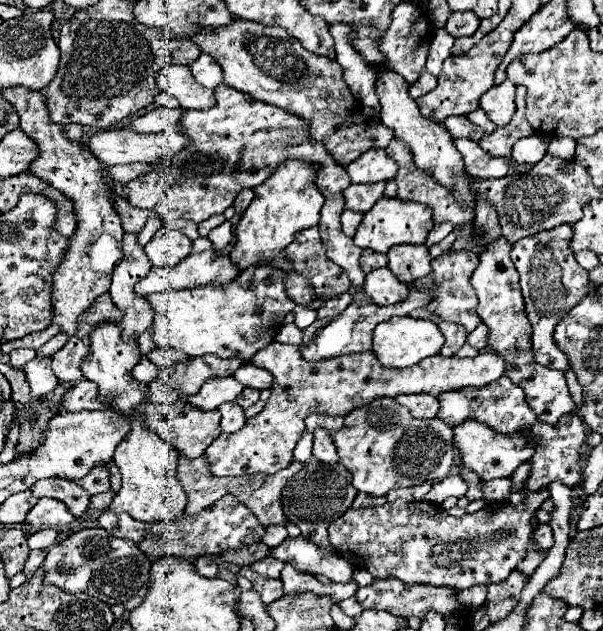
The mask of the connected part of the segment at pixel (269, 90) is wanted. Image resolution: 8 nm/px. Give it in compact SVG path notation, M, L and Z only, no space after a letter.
M233 17L233 21L229 25L197 29L197 35L193 35L191 39L195 45L199 45L199 49L203 53L209 53L209 55L213 55L213 59L217 59L217 63L223 69L225 83L229 87L245 91L251 97L255 97L257 101L273 103L277 107L283 107L283 109L307 119L311 123L311 137L317 141L323 141L327 151L335 159L335 163L339 163L343 167L349 165L351 161L355 161L359 157L359 153L379 147L379 145L387 145L389 143L387 137L393 137L393 129L385 127L381 123L381 119L363 115L361 103L353 97L353 93L349 91L349 87L343 81L341 65L335 59L313 55L313 53L305 51L301 47L301 43L297 39L293 39L283 27L277 27L277 25L269 27L269 25L249 21L249 19Z

